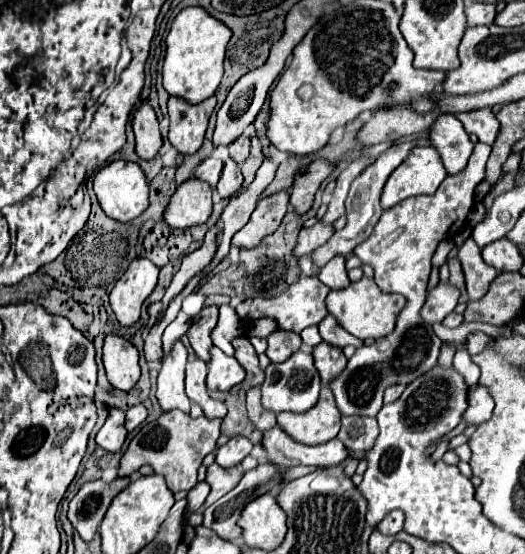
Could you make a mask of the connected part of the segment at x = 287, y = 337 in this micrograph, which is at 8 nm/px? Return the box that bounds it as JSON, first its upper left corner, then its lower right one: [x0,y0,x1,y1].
[267,331,301,363]

